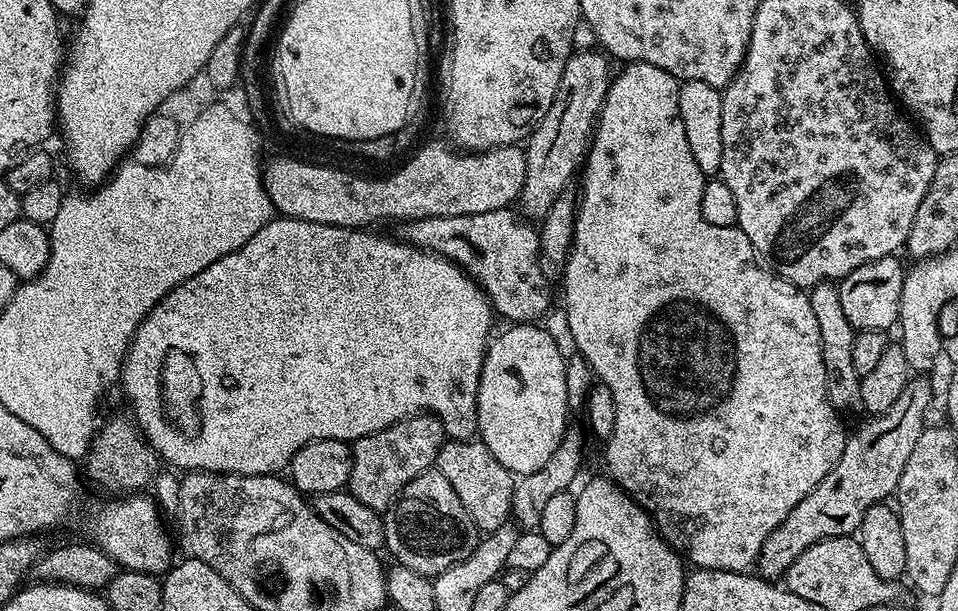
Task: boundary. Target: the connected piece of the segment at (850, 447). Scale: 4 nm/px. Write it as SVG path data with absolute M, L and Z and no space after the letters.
M928 378L909 379L902 390L898 402L890 406L890 410L868 418L868 421L849 435L844 442L842 458L790 510L788 517L781 522L762 542L762 550L758 561L758 572L763 579L776 582L787 577L788 568L810 546L822 542L831 536L852 536L859 529L862 518L870 506L887 501L895 493L898 478L902 478L902 469L910 458L910 450L914 450L918 438L924 432L928 416L928 407L932 404L932 384Z

